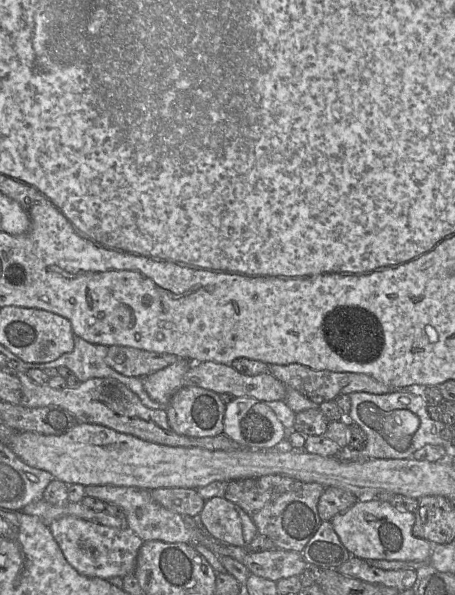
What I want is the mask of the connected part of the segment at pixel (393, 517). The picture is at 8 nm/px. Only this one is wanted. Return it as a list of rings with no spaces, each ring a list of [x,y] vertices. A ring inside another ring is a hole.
[[[358,501],[347,511],[336,514],[330,522],[351,557],[389,561],[429,561],[431,557],[430,541],[413,535],[414,512],[399,510],[387,502]]]

